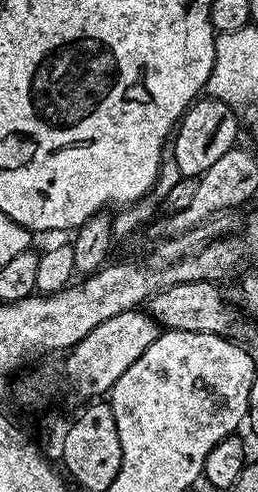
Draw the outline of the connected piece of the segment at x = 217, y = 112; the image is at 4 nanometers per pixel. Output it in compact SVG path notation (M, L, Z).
M210 95L200 96L192 101L191 105L182 117L179 118L179 124L173 130L173 140L169 145L169 153L175 156L173 160L173 169L179 177L198 178L225 151L236 148L239 137L239 121L235 118L236 110L232 106L226 105L224 101L218 101L216 97Z

